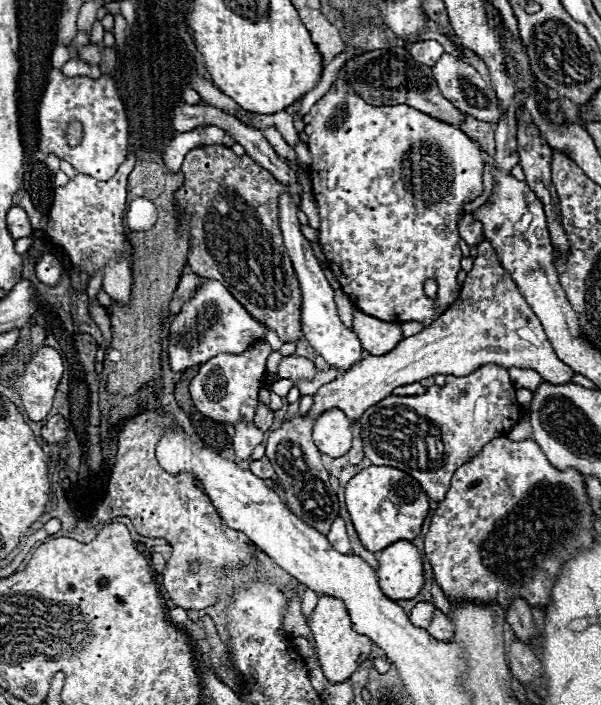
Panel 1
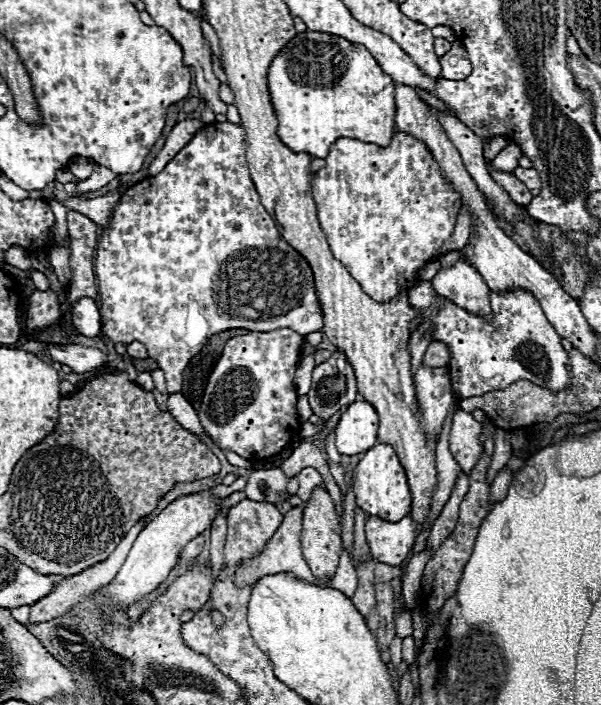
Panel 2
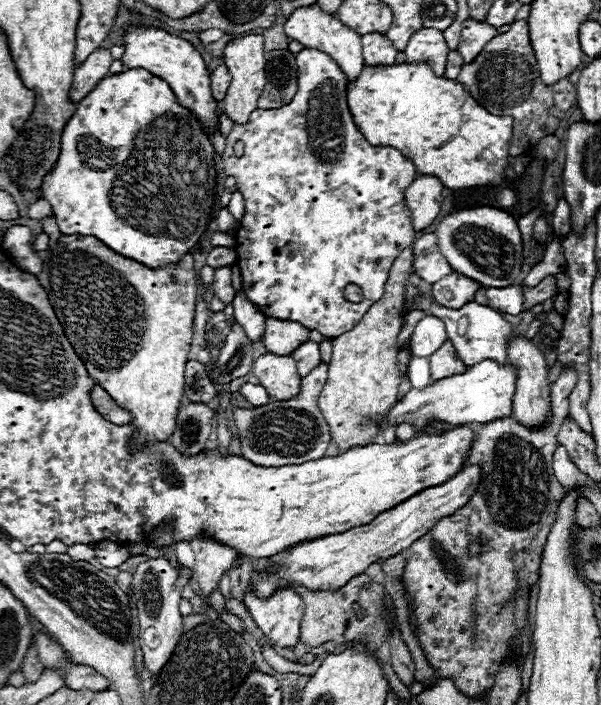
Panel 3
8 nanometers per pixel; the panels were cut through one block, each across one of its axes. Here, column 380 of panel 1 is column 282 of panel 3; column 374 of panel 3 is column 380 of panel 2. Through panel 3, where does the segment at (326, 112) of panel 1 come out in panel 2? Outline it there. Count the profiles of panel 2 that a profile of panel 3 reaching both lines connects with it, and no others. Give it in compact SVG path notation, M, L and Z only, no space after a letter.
M396 132L386 148L352 138L336 140L326 156L326 166L316 172L312 194L334 256L376 302L388 302L400 290L414 286L416 272L426 266L434 258L434 252L450 238L460 212L460 198L440 176L440 168L430 150L404 132Z

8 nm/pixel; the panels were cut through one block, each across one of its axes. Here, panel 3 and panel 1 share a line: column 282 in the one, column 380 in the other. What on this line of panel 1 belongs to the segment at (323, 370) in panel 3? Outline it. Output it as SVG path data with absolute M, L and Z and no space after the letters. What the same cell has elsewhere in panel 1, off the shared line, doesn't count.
M496 364L482 366L480 370L468 376L446 376L446 384L432 386L426 394L420 396L388 396L382 404L374 404L372 410L366 410L360 418L360 436L364 442L364 454L374 466L394 466L420 482L426 494L440 502L446 496L450 486L452 474L466 462L470 454L480 450L490 440L508 434L518 418L520 418L520 404L516 402L516 386L512 384L508 370Z

